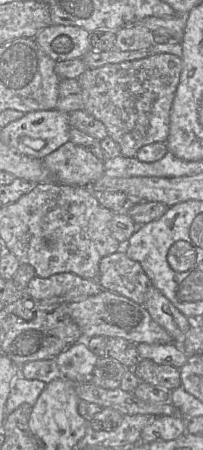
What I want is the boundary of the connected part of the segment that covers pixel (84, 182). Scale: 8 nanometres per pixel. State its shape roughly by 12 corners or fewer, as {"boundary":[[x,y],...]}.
{"boundary":[[68,141],[43,158],[52,180],[89,187],[104,161]]}

